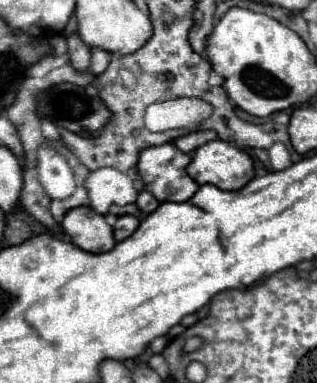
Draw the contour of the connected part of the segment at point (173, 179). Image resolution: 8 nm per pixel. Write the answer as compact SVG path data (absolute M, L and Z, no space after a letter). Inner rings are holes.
M173 143L147 147L139 155L139 175L145 181L145 189L155 195L157 201L189 201L199 185L187 175L185 167L191 157L179 151Z

